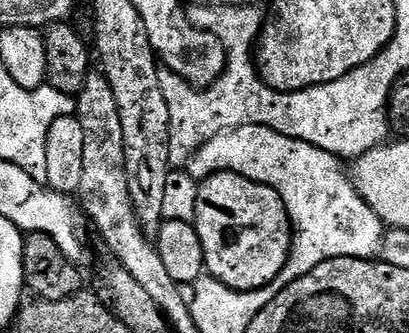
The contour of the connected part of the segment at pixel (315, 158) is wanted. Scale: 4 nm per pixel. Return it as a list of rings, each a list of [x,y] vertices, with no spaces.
[[[246,125],[233,131],[223,131],[218,137],[206,141],[206,145],[188,160],[186,171],[189,171],[196,181],[207,179],[213,171],[233,171],[255,183],[270,185],[282,197],[292,222],[292,254],[289,255],[288,264],[284,266],[280,276],[270,286],[261,289],[263,295],[268,295],[268,299],[274,301],[274,297],[282,288],[306,277],[306,273],[322,265],[322,261],[330,261],[338,257],[372,259],[379,256],[380,244],[383,242],[386,230],[384,222],[366,205],[364,198],[353,186],[349,172],[345,168],[343,171],[340,166],[342,163],[337,156],[326,153],[306,141],[286,137],[272,127]]]

